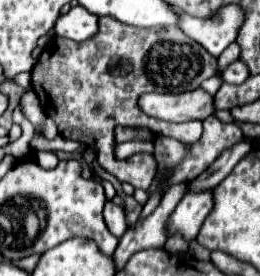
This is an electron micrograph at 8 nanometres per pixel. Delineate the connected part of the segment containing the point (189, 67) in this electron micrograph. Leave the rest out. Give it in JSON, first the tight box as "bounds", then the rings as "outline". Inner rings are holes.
{"bounds":[31,16,217,190],"outline":[[[109,16],[99,18],[99,36],[95,36],[95,40],[87,40],[83,44],[77,44],[73,40],[65,40],[65,38],[51,38],[51,42],[45,46],[45,50],[41,52],[31,76],[31,88],[35,90],[35,94],[39,96],[45,114],[57,124],[57,130],[63,138],[67,140],[75,140],[85,144],[87,148],[97,152],[97,162],[101,168],[105,168],[109,174],[113,174],[117,180],[121,182],[129,182],[137,188],[147,190],[155,172],[157,172],[157,164],[153,156],[131,156],[125,160],[115,158],[115,132],[113,128],[117,124],[121,126],[147,126],[151,128],[155,134],[159,136],[167,136],[167,138],[175,138],[181,142],[195,142],[201,136],[201,120],[193,120],[193,122],[185,122],[185,124],[167,124],[161,120],[155,120],[147,114],[143,114],[137,108],[137,98],[145,92],[189,92],[189,90],[197,90],[201,86],[203,80],[215,76],[217,72],[217,60],[195,40],[191,40],[181,28],[131,28],[127,24],[119,24],[119,20],[111,20]]]}

